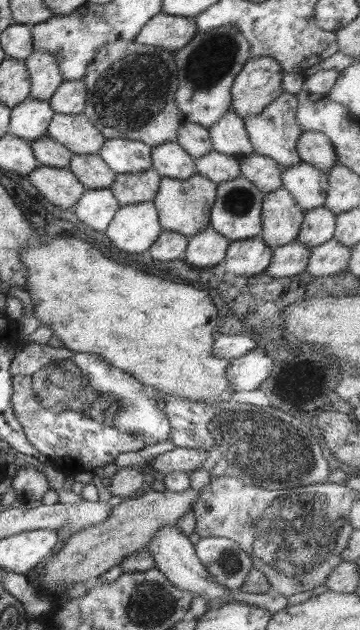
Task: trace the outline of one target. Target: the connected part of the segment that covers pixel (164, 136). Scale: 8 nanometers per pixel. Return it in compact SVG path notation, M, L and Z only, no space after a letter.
M135 41L108 42L101 45L86 67L82 81L86 90L86 103L83 107L85 118L107 139L122 138L141 141L151 148L166 142L175 141L178 128L183 123L178 115L174 94L178 87L176 64L173 53Z

